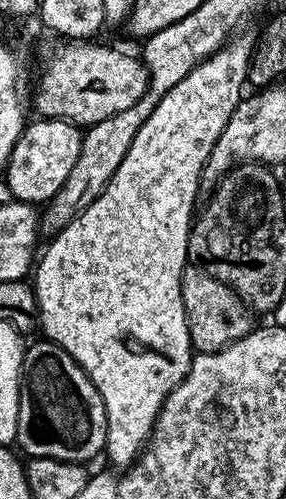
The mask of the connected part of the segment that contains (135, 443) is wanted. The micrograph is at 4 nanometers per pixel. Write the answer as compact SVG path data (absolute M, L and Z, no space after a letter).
M253 32L251 34L241 33L231 36L230 40L225 45L221 45L208 59L204 59L195 69L188 71L188 75L184 75L184 79L180 79L180 83L176 83L176 87L172 87L172 91L168 91L168 95L164 95L164 99L160 99L160 103L156 103L152 115L148 115L148 119L144 119L140 131L136 131L136 139L132 139L132 147L128 147L128 155L124 155L120 167L116 167L116 175L112 175L112 179L108 179L108 183L99 197L91 205L87 205L81 213L78 213L76 219L72 219L72 223L68 223L68 227L64 227L64 231L60 231L51 240L54 242L43 253L41 250L40 260L32 273L32 278L34 277L32 288L38 300L38 324L41 336L45 340L54 341L60 347L64 347L64 351L68 351L68 355L72 355L72 359L76 359L76 363L85 371L88 379L92 379L96 391L100 391L100 399L104 399L104 411L106 412L104 457L107 457L114 465L122 465L121 467L129 467L138 460L142 450L146 448L146 442L150 440L150 434L154 431L154 424L158 413L162 410L163 403L166 402L167 395L186 378L186 373L190 369L192 350L188 335L188 319L182 298L182 273L188 264L186 252L188 251L192 218L196 213L194 200L199 200L200 197L198 180L202 177L202 165L208 159L208 155L212 155L212 147L216 147L216 139L220 139L228 119L232 119L232 111L236 111L238 102L242 100L244 96L242 88L247 88L248 85L246 76L256 37Z

